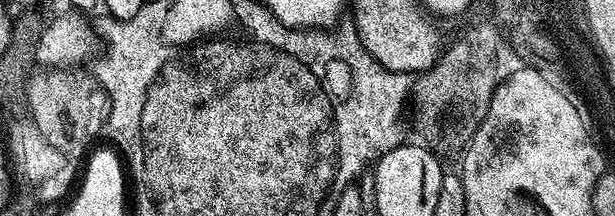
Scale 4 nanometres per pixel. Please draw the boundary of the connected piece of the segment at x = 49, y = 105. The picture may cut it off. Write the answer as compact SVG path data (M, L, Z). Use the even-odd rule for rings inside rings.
M50 68L38 70L29 81L27 99L29 101L29 111L31 113L32 126L39 130L44 138L47 136L47 127L63 127L63 117L69 117L69 121L83 121L85 123L85 150L97 139L97 135L102 134L107 114L108 101L104 90L91 75L81 73L77 69Z

